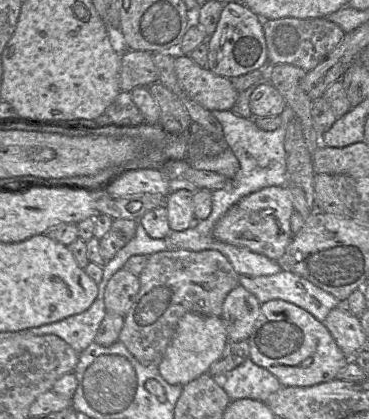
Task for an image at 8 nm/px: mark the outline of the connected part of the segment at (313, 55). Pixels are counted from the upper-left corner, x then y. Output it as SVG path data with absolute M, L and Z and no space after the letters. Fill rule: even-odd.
M280 18L262 24L270 64L291 64L306 72L314 69L341 42L345 33L326 18Z

